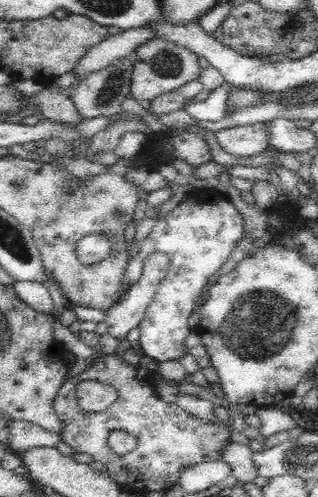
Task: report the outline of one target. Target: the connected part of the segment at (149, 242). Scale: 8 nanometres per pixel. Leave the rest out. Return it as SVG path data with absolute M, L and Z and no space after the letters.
M203 191L202 197L199 199L186 198L172 212L157 220L152 232L141 242L136 256L128 261L126 270L126 286L130 288L141 278L145 266L144 260L150 254L165 252L170 259L170 270L160 282L152 302L147 306L144 318L139 324L139 341L145 356L149 356L159 363L176 360L186 354L185 338L192 330L188 327L188 317L198 307L196 300L201 293L205 292L208 278L225 264L234 250L236 242L242 238L242 228L243 217L238 210L227 198L211 191Z

